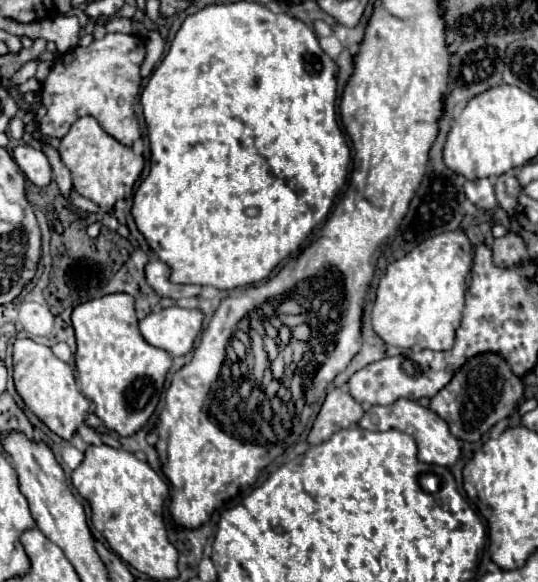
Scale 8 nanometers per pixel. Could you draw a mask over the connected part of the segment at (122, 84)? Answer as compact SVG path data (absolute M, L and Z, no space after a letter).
M107 33L103 39L95 39L89 47L75 47L53 63L51 73L41 87L41 103L47 115L41 121L41 133L51 139L61 139L69 127L85 115L97 119L97 123L119 143L133 147L141 137L139 123L133 111L133 101L141 89L140 68L145 57L145 43L137 35Z

